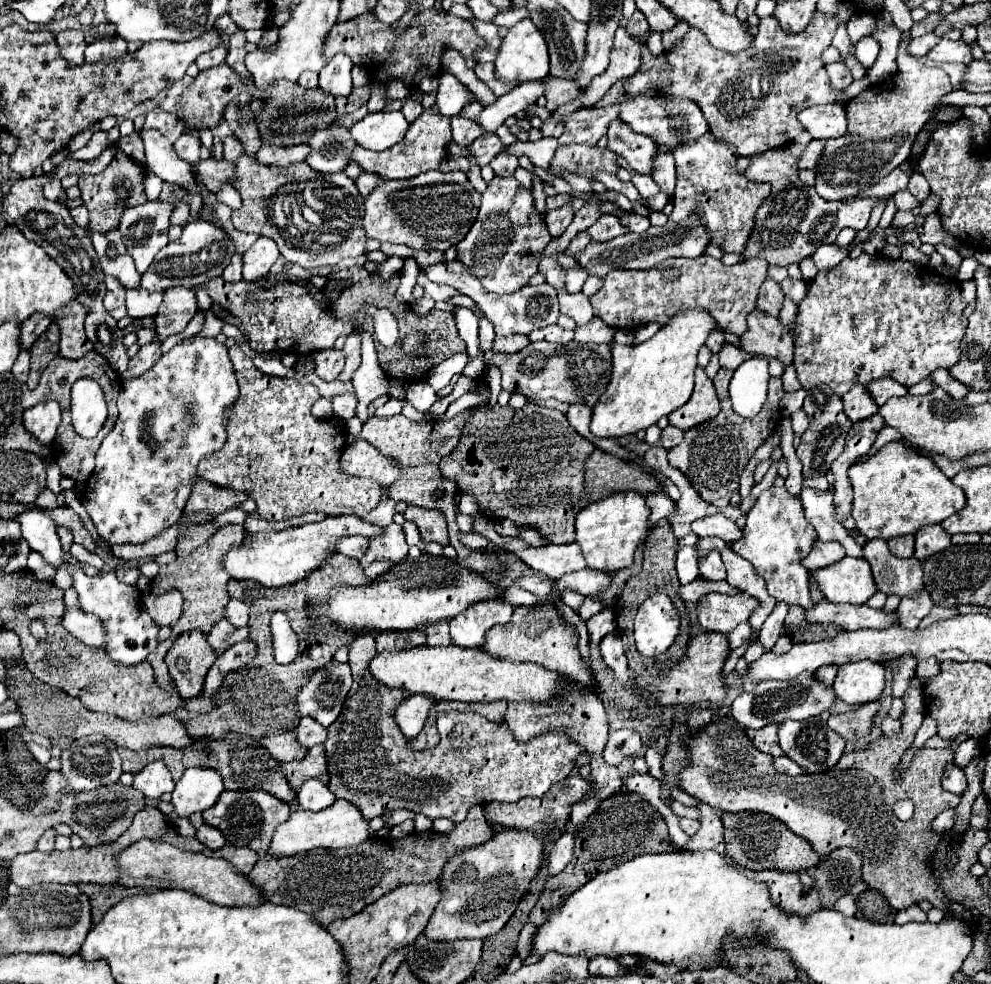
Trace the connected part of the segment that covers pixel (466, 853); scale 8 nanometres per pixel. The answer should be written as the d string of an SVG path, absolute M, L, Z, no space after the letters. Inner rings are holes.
M502 828L486 844L470 846L448 860L438 880L442 898L428 920L424 936L434 942L488 938L498 934L516 912L520 900L542 866L544 838L536 832Z

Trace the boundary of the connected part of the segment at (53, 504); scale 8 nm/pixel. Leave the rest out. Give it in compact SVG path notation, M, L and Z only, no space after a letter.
M44 490L40 492L40 498L36 500L36 506L42 506L42 508L58 508L58 500L56 500L56 494L52 490Z

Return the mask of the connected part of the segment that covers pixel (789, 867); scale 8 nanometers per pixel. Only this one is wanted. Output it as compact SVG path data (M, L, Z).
M722 812L724 822L724 838L726 838L726 856L750 870L766 870L766 868L778 868L782 872L802 872L808 868L814 868L820 860L816 850L806 842L802 836L792 834L784 822L778 818L772 818L762 812L738 812L738 814L726 814Z

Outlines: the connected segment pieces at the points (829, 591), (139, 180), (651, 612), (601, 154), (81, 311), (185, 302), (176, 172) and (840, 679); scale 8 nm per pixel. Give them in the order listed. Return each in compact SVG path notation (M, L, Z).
M844 556L842 560L822 570L810 570L808 574L818 590L836 604L866 604L876 592L870 564L862 558Z
M122 150L118 156L110 162L110 166L100 174L86 174L78 178L78 188L82 192L82 202L90 212L90 232L110 232L118 226L118 220L124 212L124 208L140 206L146 198L144 192L144 166L134 162L130 156L126 156Z
M650 596L636 614L636 646L642 656L662 654L680 632L680 614L668 596Z
M562 144L556 154L554 162L550 164L552 176L562 176L564 170L568 172L618 172L620 164L612 150L598 148L598 146L586 146L586 144Z
M74 300L62 314L58 314L56 324L60 326L60 354L64 358L84 358L92 350L92 342L86 338L84 332L84 318L86 318L86 308Z
M182 286L166 290L164 300L154 318L158 340L164 342L168 336L180 334L196 312L198 312L196 296L192 290L182 288Z
M154 128L138 130L144 148L146 148L146 166L164 182L176 182L188 190L194 186L194 178L190 174L190 164L174 154L174 146Z
M848 662L838 668L834 690L846 704L858 706L878 700L886 684L886 670L878 662Z

